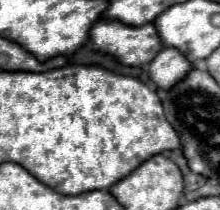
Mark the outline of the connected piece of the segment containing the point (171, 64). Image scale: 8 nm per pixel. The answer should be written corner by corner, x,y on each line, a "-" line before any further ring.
161,49
159,55
149,65
149,77
153,83
161,89
171,89
171,85
177,85
187,77
187,73
193,69
191,61
179,53
179,49

